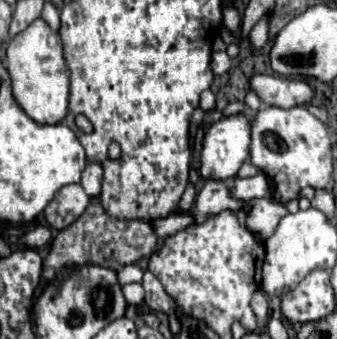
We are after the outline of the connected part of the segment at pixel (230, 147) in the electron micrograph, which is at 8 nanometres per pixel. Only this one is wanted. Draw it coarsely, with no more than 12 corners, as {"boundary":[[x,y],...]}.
{"boundary":[[218,119],[204,135],[200,177],[228,181],[248,159],[250,121]]}

